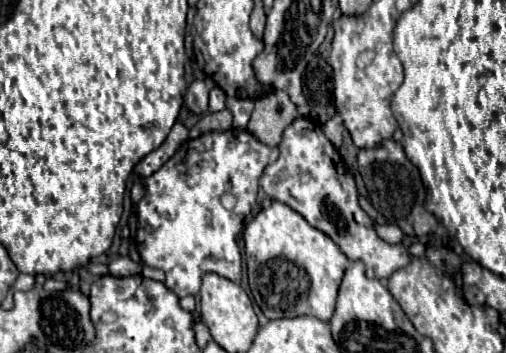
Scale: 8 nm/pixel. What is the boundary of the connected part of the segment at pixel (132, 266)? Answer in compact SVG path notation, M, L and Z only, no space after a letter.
M118 257L108 265L108 269L110 269L110 275L114 277L130 277L130 275L142 273L142 265L132 257Z

